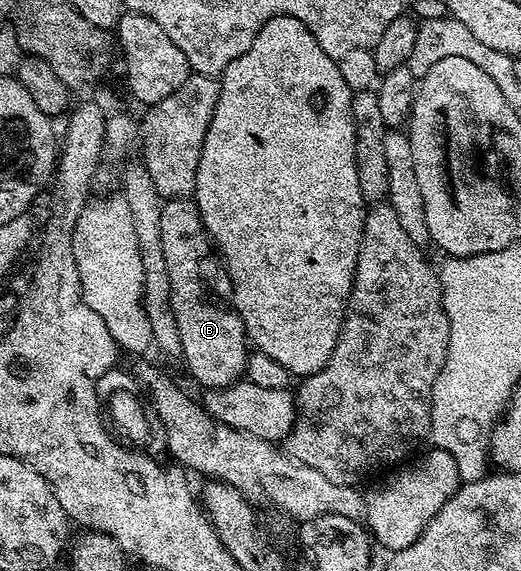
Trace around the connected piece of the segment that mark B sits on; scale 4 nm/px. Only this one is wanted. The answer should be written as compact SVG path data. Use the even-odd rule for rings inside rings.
M187 197L165 200L162 207L162 252L170 275L170 307L174 307L174 323L178 323L178 335L182 339L180 352L182 362L184 361L185 367L188 368L189 375L198 384L204 385L205 390L224 389L227 385L233 385L245 376L250 342L240 314L225 298L224 302L208 282L208 273L204 268L208 265L208 256L214 253L214 246L202 223L202 215L198 211L195 200Z

